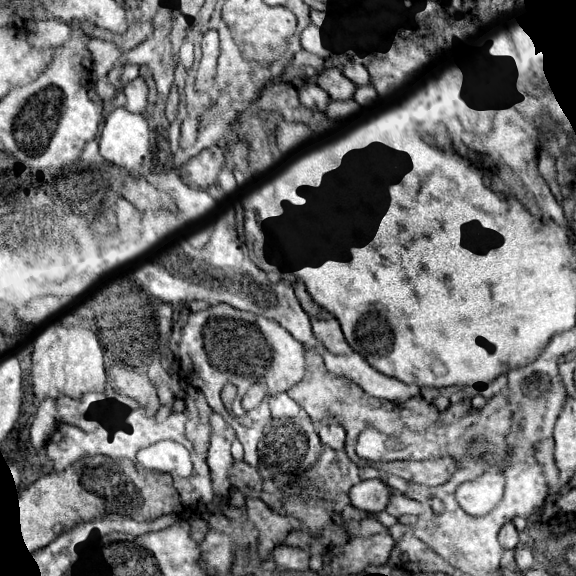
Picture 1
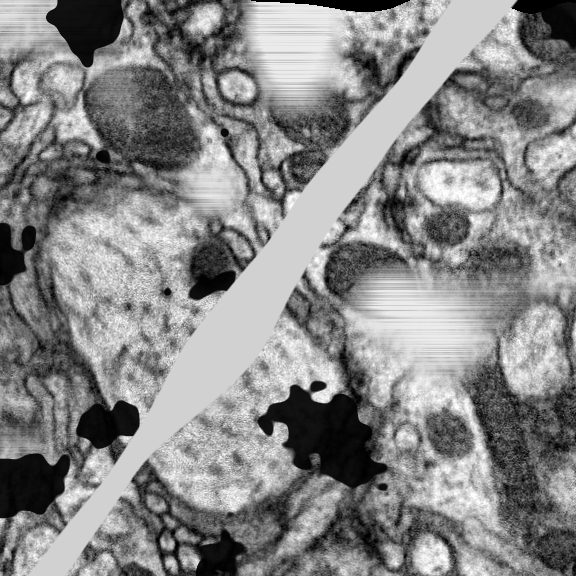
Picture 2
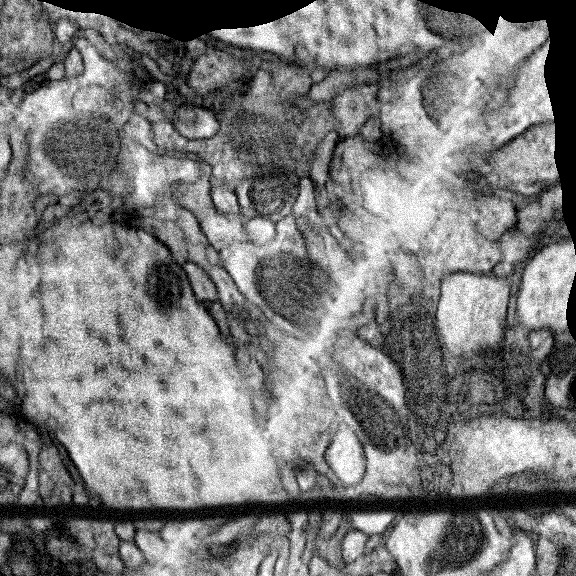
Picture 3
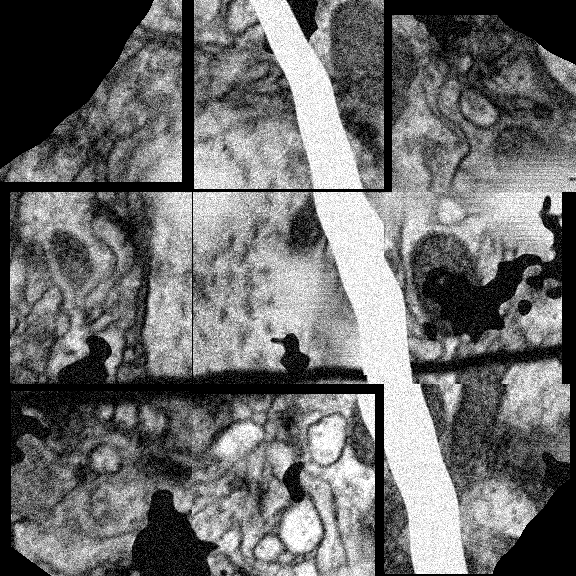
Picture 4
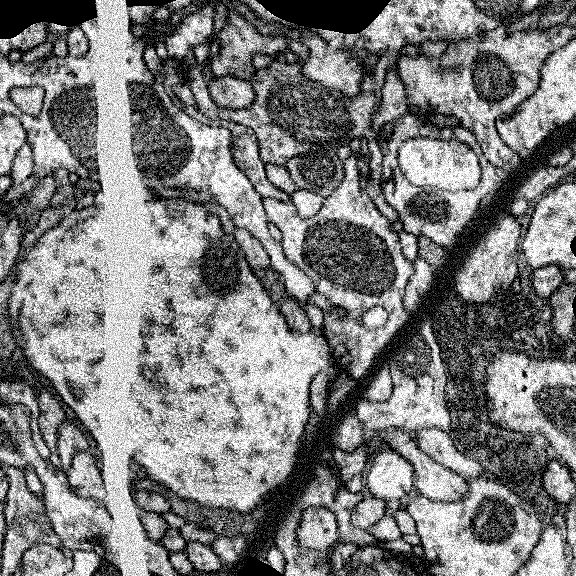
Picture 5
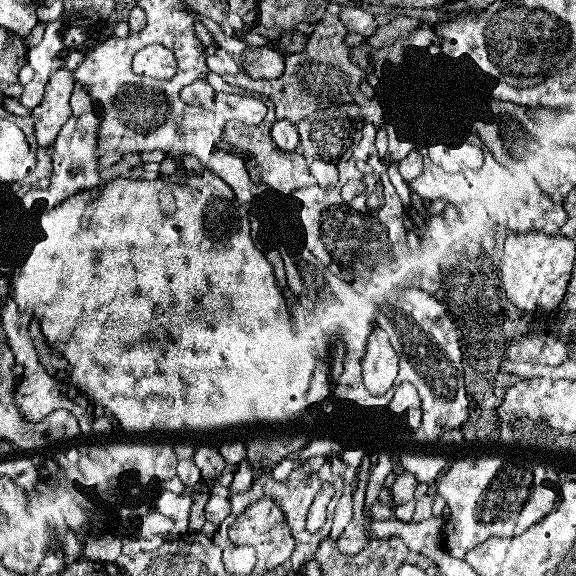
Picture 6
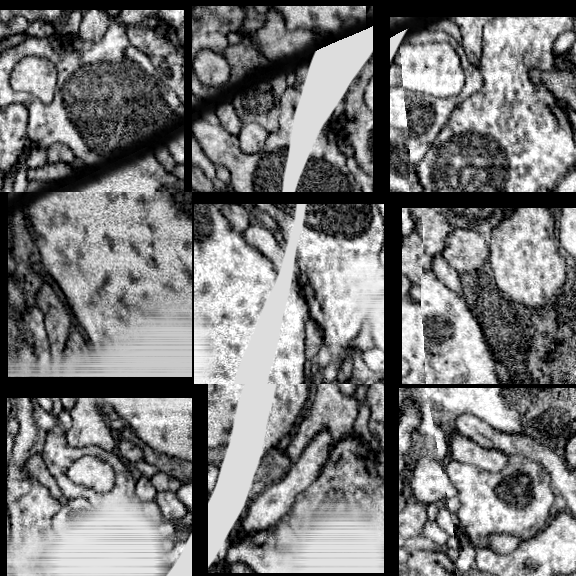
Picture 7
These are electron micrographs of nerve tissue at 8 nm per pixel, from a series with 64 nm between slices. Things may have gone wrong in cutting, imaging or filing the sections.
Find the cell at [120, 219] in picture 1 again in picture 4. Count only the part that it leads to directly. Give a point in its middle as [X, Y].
[349, 520]

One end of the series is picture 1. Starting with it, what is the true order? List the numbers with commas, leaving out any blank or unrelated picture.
1, 6, 3, 4, 5, 2, 7

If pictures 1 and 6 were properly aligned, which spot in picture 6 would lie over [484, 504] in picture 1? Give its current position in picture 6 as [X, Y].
[153, 55]

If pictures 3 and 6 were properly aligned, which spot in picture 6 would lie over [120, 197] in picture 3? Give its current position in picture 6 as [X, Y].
[178, 157]

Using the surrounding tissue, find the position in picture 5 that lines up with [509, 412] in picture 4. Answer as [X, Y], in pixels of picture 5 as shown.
[467, 285]

